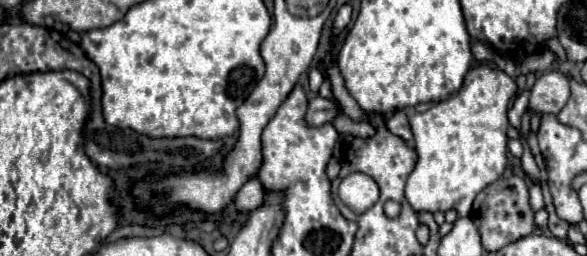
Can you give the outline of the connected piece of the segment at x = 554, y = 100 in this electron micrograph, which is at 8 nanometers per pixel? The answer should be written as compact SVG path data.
M550 71L550 73L544 73L540 79L536 79L530 93L528 109L534 115L558 113L566 105L568 97L570 97L568 79L558 71Z

